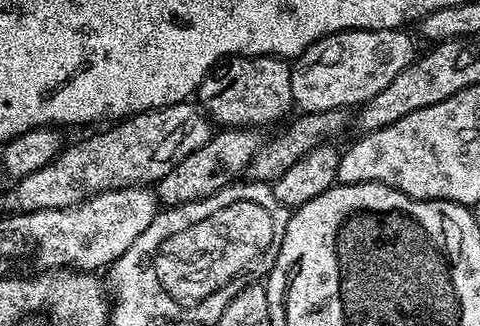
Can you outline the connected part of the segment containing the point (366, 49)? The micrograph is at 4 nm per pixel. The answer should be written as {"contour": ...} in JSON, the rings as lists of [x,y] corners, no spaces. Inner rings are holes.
{"contour":[[[381,29],[380,31],[338,31],[325,35],[313,45],[306,47],[302,55],[294,60],[291,68],[294,106],[300,112],[328,111],[329,109],[355,109],[368,103],[385,85],[393,82],[393,77],[415,62],[417,50],[415,43],[406,35],[406,30]]]}

